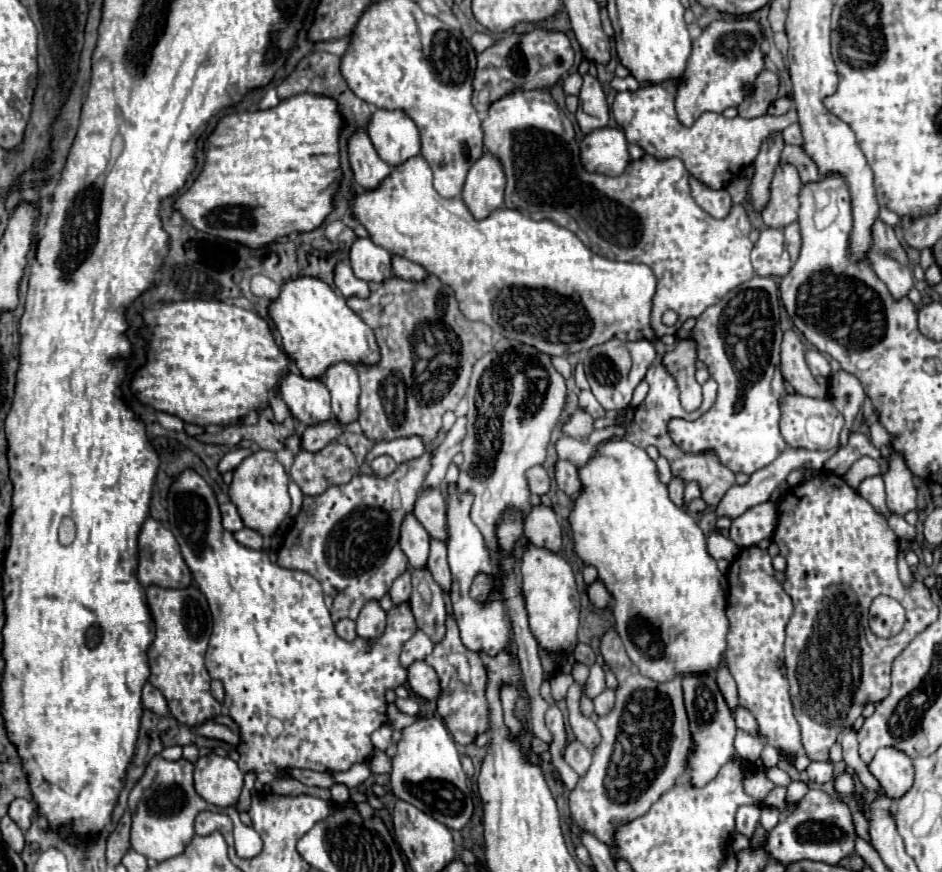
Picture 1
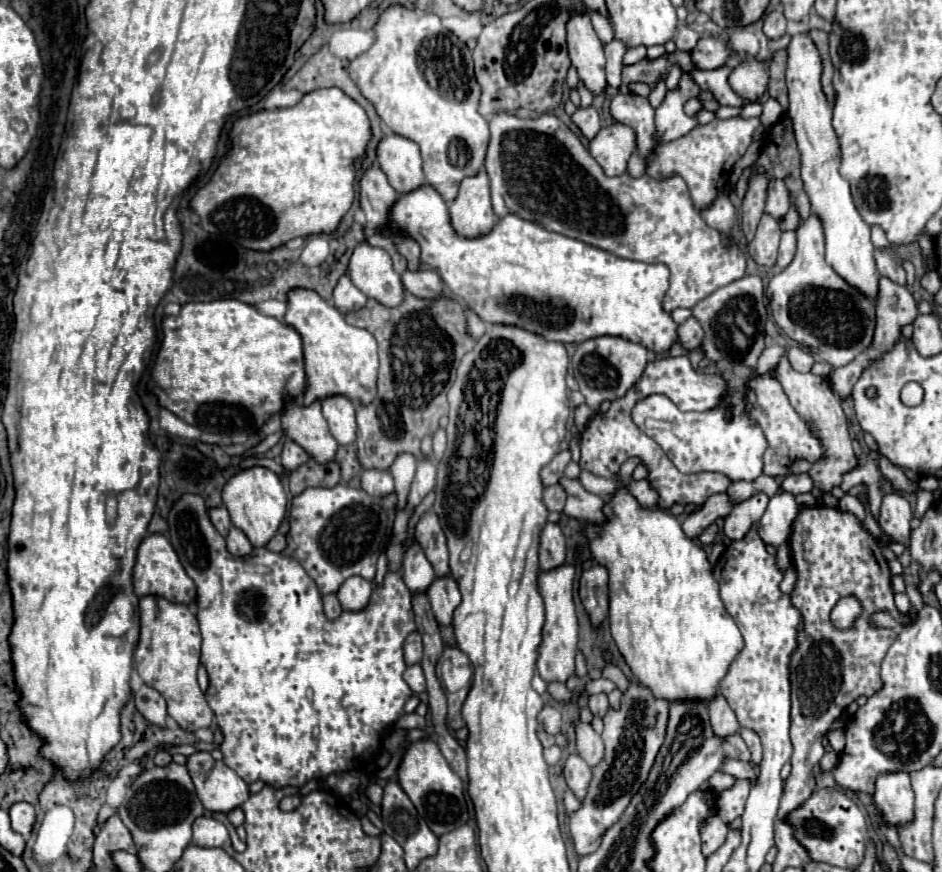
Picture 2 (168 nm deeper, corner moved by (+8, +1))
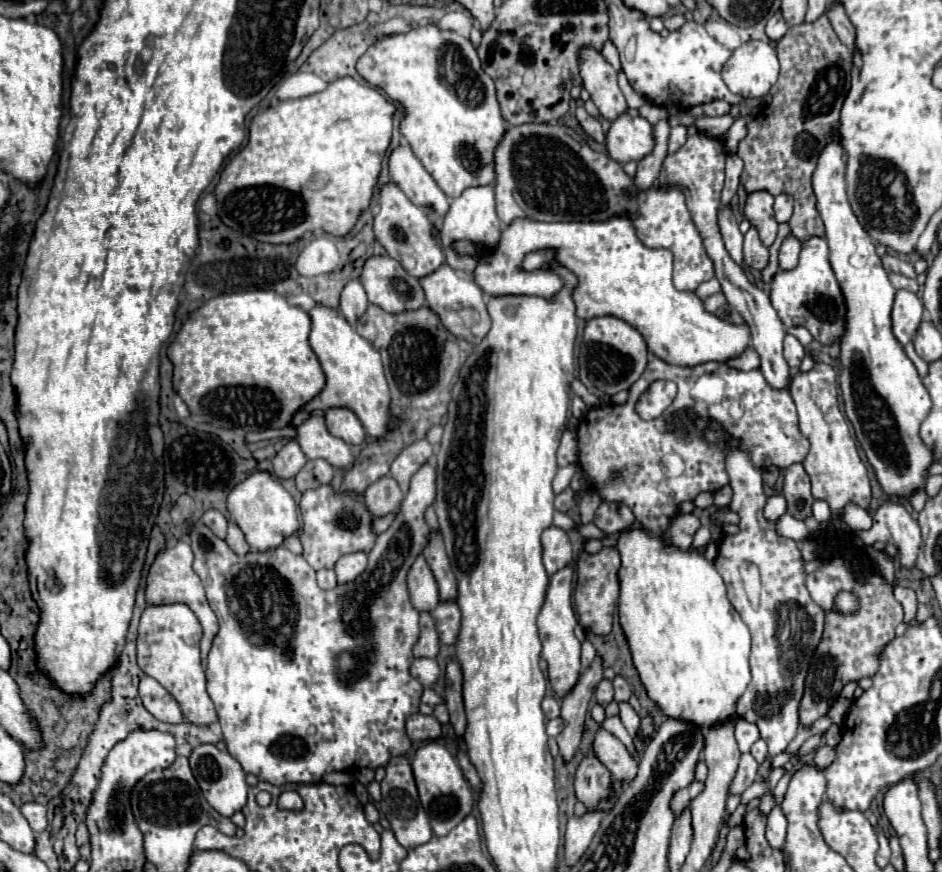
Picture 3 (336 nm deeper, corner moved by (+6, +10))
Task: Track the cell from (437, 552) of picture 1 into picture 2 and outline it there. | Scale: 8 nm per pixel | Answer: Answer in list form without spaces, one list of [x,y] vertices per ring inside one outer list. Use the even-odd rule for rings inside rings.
[[[451,575],[445,577],[435,577],[431,587],[427,589],[431,609],[435,613],[435,619],[439,625],[449,625],[453,621],[453,613],[461,603],[461,593]]]

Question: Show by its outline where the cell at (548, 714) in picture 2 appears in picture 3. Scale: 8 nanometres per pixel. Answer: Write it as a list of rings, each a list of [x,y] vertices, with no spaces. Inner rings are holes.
[[[547,696],[547,698],[543,700],[543,714],[551,720],[551,718],[557,718],[559,712],[561,712],[561,704],[559,704],[555,698]]]

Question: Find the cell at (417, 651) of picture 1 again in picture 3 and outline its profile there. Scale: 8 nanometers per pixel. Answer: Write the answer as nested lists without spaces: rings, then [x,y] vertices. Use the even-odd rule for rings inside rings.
[[[429,612],[421,614],[421,636],[413,648],[415,658],[435,658],[439,654],[439,636],[435,630],[435,620]]]

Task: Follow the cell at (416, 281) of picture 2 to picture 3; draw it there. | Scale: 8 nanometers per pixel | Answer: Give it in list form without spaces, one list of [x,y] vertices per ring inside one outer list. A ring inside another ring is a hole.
[[[443,264],[437,272],[421,278],[421,284],[425,288],[425,296],[427,296],[427,304],[429,308],[439,316],[441,324],[459,340],[467,340],[473,346],[481,344],[481,340],[485,338],[485,334],[489,332],[491,326],[491,318],[487,312],[487,302],[485,296],[481,298],[483,290],[475,284],[473,278],[457,274],[451,266]]]

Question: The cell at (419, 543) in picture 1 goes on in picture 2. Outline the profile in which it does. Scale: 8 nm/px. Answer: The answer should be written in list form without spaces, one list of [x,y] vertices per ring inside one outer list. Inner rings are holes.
[[[413,541],[405,551],[401,575],[409,591],[425,591],[427,585],[431,585],[431,577],[435,577],[435,571],[417,541]]]

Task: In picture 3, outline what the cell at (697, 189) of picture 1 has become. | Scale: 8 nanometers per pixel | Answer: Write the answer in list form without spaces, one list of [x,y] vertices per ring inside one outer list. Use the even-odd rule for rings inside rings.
[[[723,206],[719,212],[719,228],[721,236],[725,240],[725,248],[735,264],[743,262],[743,234],[739,232],[739,224],[735,222],[735,216],[729,206]]]

